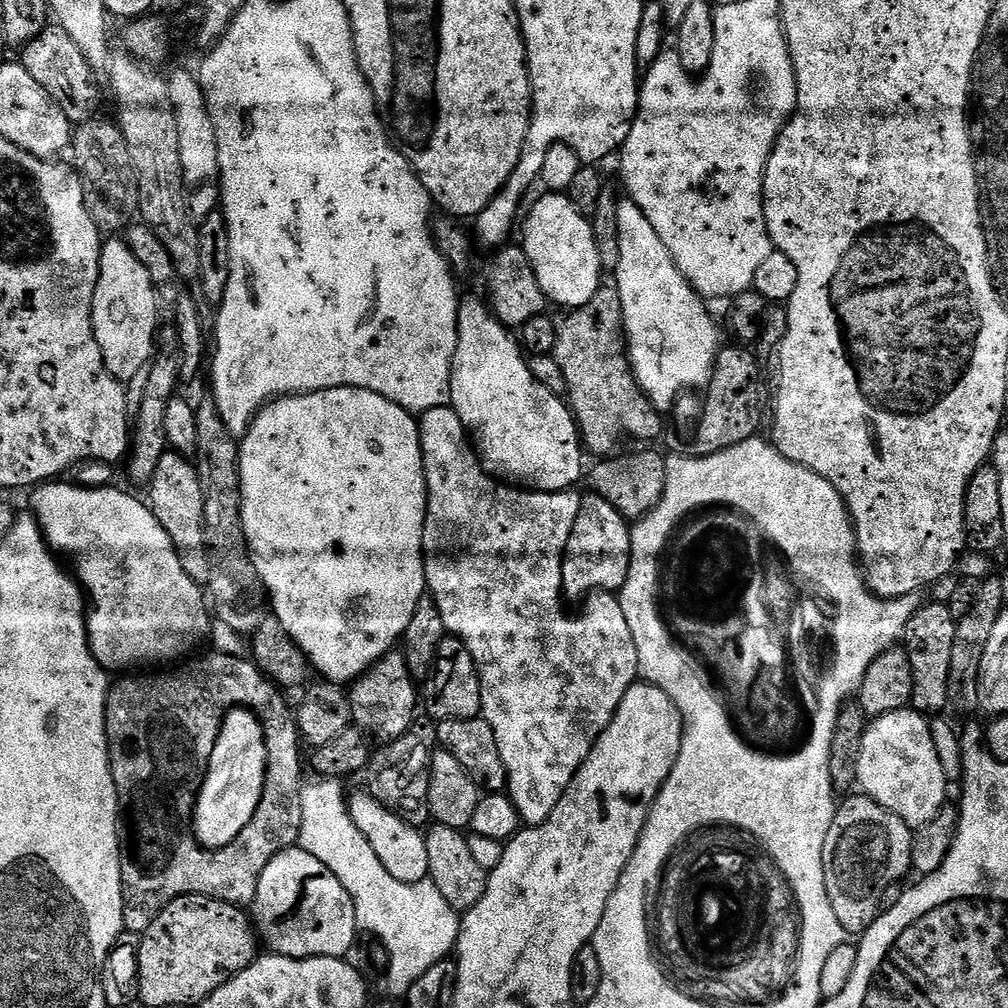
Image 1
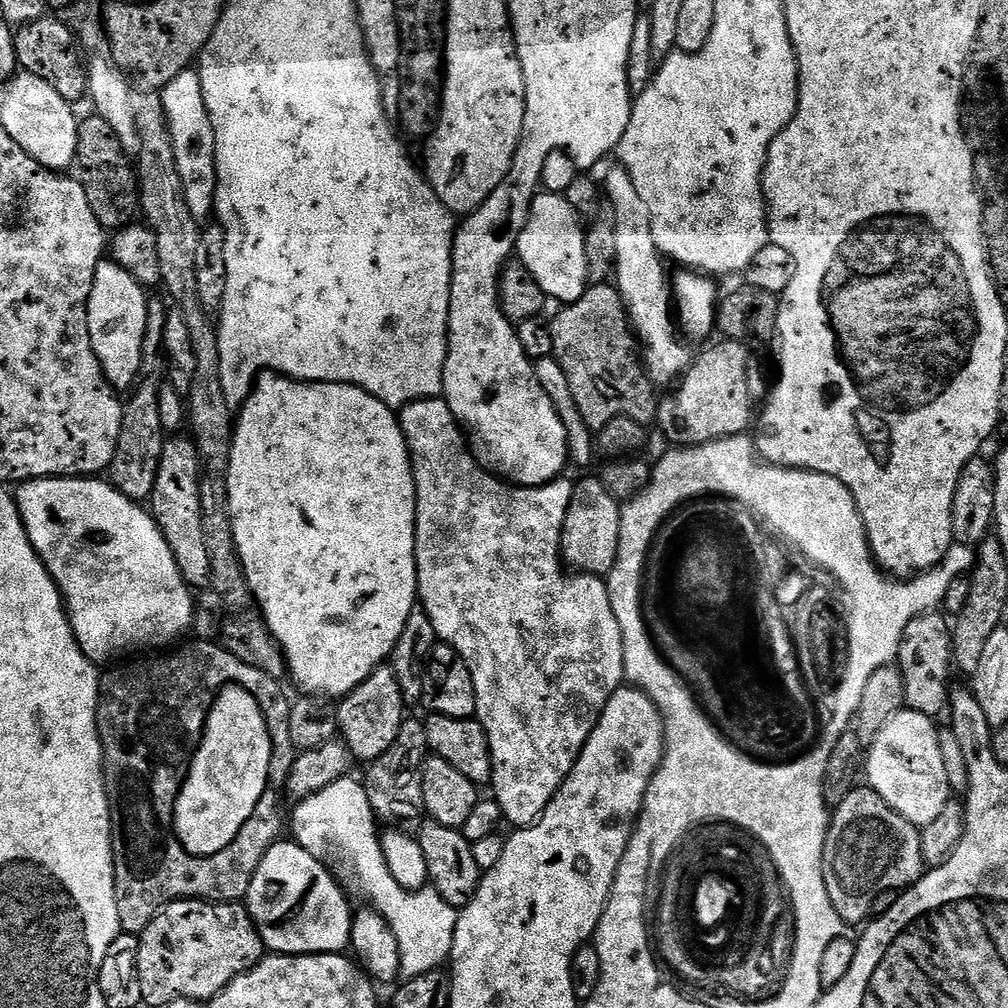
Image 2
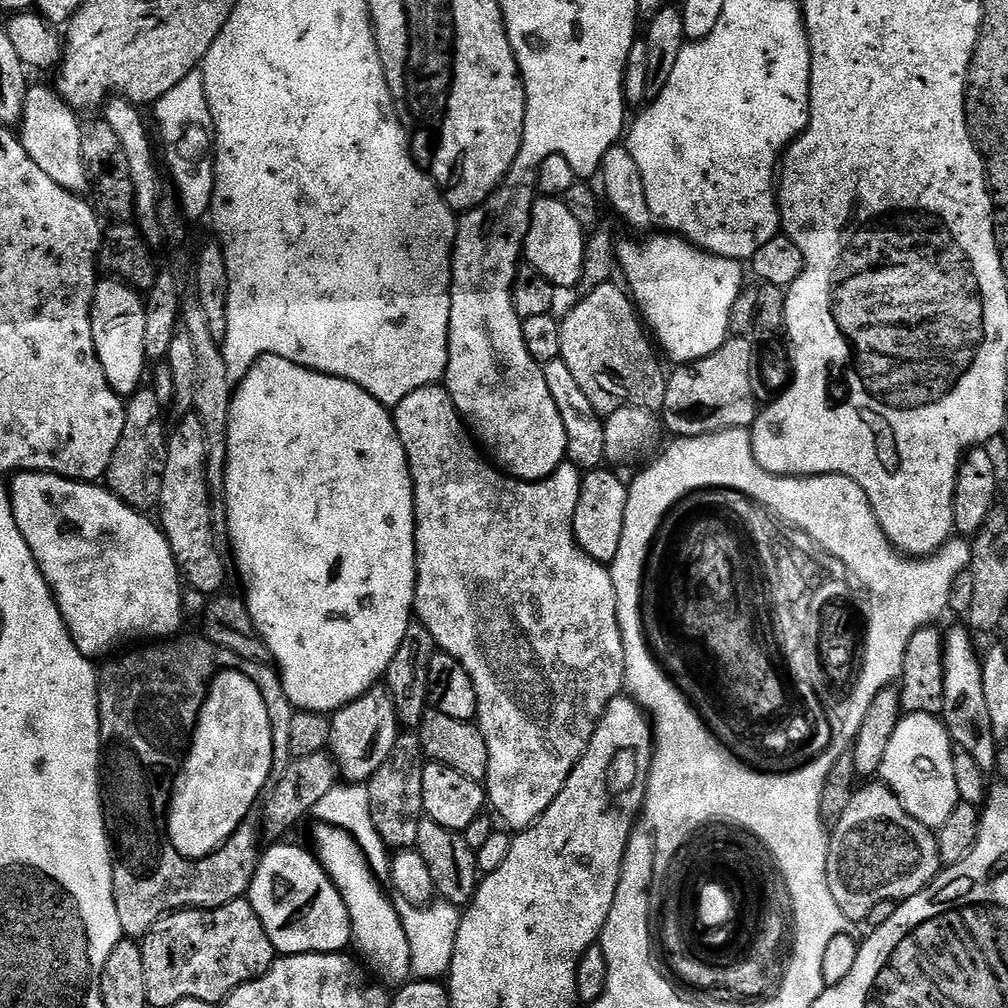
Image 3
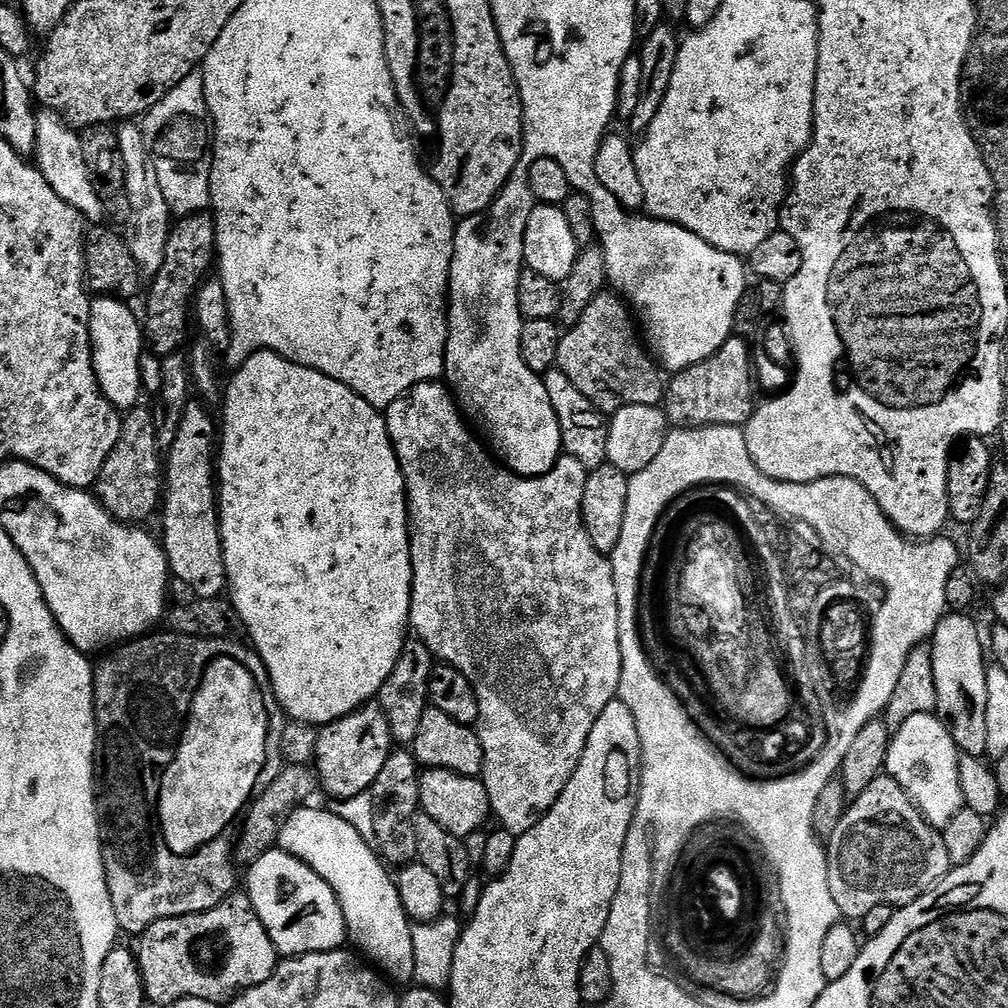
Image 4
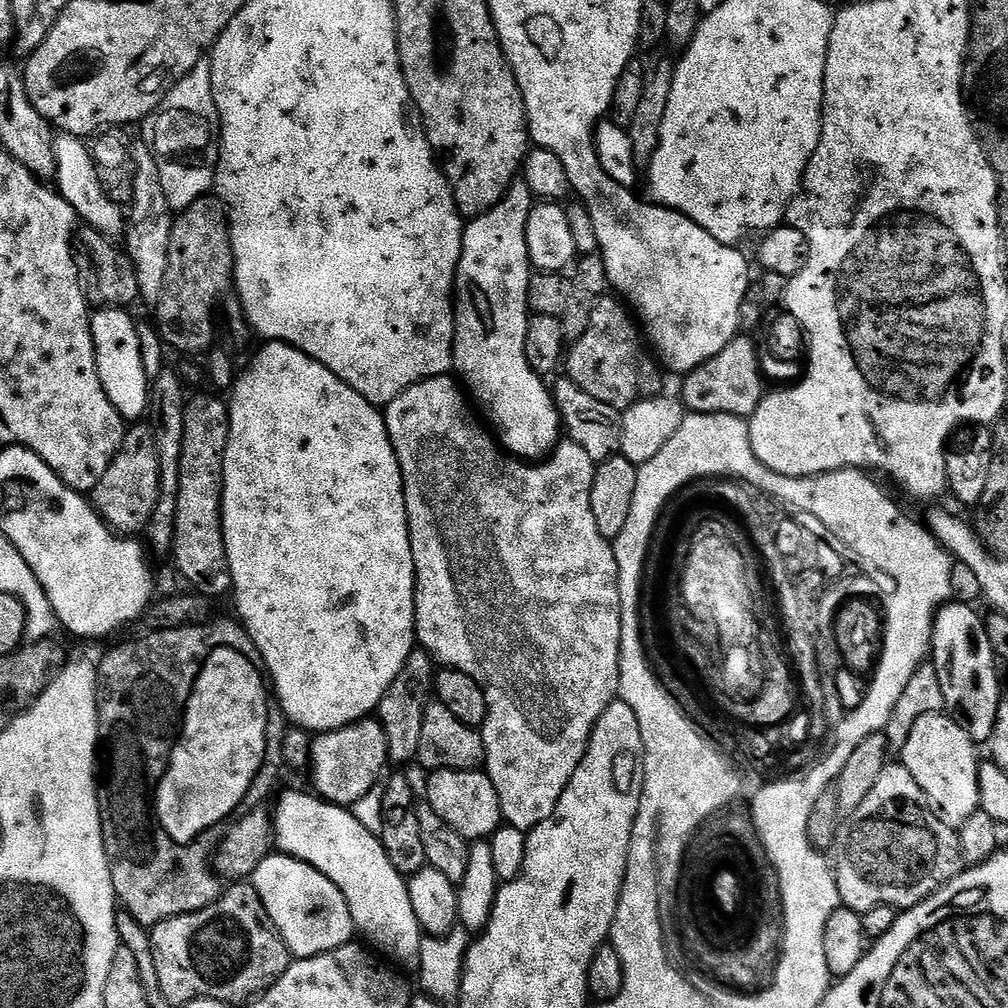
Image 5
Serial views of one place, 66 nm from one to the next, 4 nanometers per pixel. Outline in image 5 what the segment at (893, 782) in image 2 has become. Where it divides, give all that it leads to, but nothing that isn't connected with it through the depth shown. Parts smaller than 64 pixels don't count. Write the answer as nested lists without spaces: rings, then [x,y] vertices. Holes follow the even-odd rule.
[[[927,712],[914,726],[902,749],[902,763],[910,770],[910,778],[918,782],[927,803],[947,824],[959,830],[975,812],[980,811],[980,766],[976,760],[977,745],[952,717],[939,712]]]

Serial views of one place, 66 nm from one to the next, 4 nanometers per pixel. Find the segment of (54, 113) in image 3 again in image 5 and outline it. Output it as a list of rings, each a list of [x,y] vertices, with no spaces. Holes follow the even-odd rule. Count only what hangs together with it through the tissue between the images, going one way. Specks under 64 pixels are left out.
[[[60,134],[52,141],[56,159],[55,187],[61,198],[76,212],[87,227],[98,230],[109,238],[123,237],[126,232],[126,212],[123,207],[108,197],[98,182],[96,167],[92,161],[89,145],[79,136]]]

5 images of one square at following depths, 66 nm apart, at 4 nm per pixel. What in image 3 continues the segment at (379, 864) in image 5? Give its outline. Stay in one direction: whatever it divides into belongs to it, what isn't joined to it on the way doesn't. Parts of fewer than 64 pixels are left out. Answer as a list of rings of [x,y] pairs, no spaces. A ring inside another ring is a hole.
[[[320,822],[315,826],[317,828],[312,832],[312,840],[316,843],[314,855],[340,892],[348,917],[352,919],[351,947],[360,951],[361,961],[368,960],[367,967],[371,975],[381,985],[392,990],[403,988],[413,979],[413,974],[410,942],[406,942],[406,930],[400,921],[399,907],[395,903],[392,905],[393,897],[384,893],[380,885],[383,883],[372,871],[364,851],[350,833],[333,824]]]

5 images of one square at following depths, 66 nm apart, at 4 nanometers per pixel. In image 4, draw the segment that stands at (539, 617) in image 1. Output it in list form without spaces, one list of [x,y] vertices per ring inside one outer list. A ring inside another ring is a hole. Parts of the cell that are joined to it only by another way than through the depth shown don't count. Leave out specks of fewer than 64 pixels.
[[[440,382],[419,384],[411,388],[406,394],[402,394],[402,398],[398,398],[387,408],[386,419],[388,422],[388,433],[392,439],[392,445],[396,451],[396,457],[404,475],[404,485],[408,487],[408,526],[412,537],[412,605],[410,606],[410,628],[422,642],[426,642],[426,646],[432,651],[432,655],[437,661],[452,664],[458,670],[462,670],[462,674],[466,674],[466,678],[470,678],[470,682],[478,694],[478,702],[480,703],[478,731],[480,741],[482,742],[482,750],[484,751],[482,779],[490,798],[491,815],[495,819],[496,816],[500,819],[499,827],[503,831],[510,832],[513,836],[518,837],[526,830],[538,826],[538,822],[551,810],[554,802],[558,802],[558,798],[562,794],[566,782],[570,782],[570,778],[574,774],[574,770],[586,750],[586,742],[590,738],[590,730],[594,730],[594,722],[598,722],[602,710],[606,710],[606,706],[610,706],[610,702],[617,699],[620,690],[622,650],[620,649],[620,631],[618,630],[618,590],[614,590],[614,570],[612,569],[611,559],[605,553],[599,552],[594,546],[594,542],[590,542],[590,534],[586,534],[584,515],[582,514],[582,493],[586,490],[586,478],[588,477],[589,469],[584,468],[582,462],[578,462],[578,458],[567,454],[561,455],[560,459],[556,461],[556,465],[549,472],[541,476],[519,476],[516,472],[511,472],[509,468],[504,467],[503,463],[496,461],[495,464],[492,461],[493,453],[487,447],[484,449],[476,441],[475,434],[464,425],[465,417],[462,415],[459,403],[454,399],[453,393]]]

